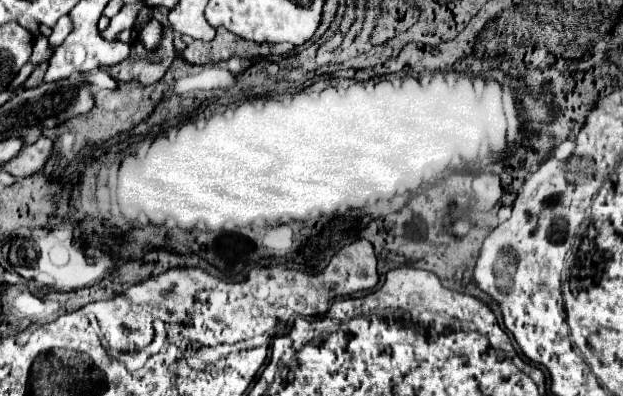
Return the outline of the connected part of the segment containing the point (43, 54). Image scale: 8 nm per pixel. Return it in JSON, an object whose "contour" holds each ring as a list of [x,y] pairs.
{"contour":[[[39,33],[35,43],[33,43],[33,55],[31,55],[29,63],[35,65],[35,67],[41,65],[41,63],[47,63],[53,57],[53,51],[55,51],[55,47],[49,45],[49,39],[43,33]]]}

